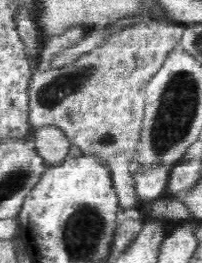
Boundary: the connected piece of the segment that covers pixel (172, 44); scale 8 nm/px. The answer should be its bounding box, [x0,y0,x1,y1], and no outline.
[28,19,184,211]

